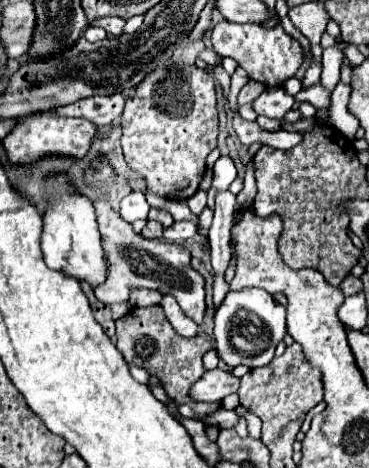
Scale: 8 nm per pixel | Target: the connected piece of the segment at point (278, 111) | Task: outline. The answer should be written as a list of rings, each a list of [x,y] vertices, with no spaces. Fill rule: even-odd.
[[[274,87],[274,89],[266,89],[254,101],[254,111],[258,115],[264,115],[264,117],[270,117],[270,119],[282,121],[284,115],[292,109],[292,105],[294,105],[294,97],[288,95],[282,87]]]

